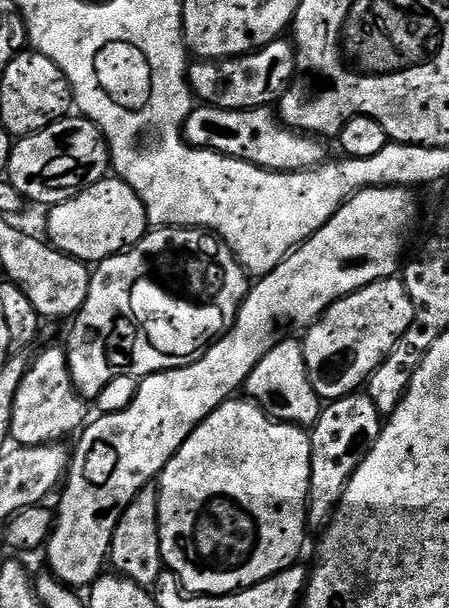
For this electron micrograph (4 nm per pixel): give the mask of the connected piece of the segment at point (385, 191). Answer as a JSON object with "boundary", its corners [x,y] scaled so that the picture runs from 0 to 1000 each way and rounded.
{"boundary":[[[815,308],[808,314],[788,316],[693,393],[655,408],[621,439],[581,454],[559,470],[508,543],[445,589],[414,604],[323,618],[310,628],[303,653],[285,673],[247,683],[220,681],[218,691],[209,697],[203,694],[171,717],[174,737],[160,742],[134,808],[138,822],[125,832],[120,870],[111,877],[111,891],[98,901],[102,919],[111,924],[109,938],[136,959],[167,969],[192,969],[229,944],[245,916],[249,883],[258,877],[258,863],[267,863],[276,837],[323,801],[336,799],[359,783],[401,732],[410,732],[432,707],[528,645],[521,643],[528,637],[532,641],[546,632],[561,607],[570,607],[570,600],[579,600],[579,594],[588,594],[588,587],[597,587],[624,561],[664,548],[655,544],[688,539],[748,493],[824,465],[889,451],[900,433],[895,418],[904,413],[904,398],[913,393],[913,378],[931,354],[922,321],[920,313],[900,308]]]}

